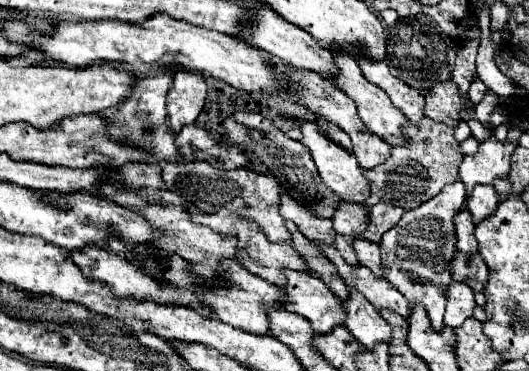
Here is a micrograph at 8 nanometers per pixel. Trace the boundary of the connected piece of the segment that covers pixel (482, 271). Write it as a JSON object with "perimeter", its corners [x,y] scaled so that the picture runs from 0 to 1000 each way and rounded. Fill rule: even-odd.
{"perimeter":[[[860,679],[853,701],[853,749],[883,765],[894,787],[913,787],[921,760],[921,717],[905,685]]]}

